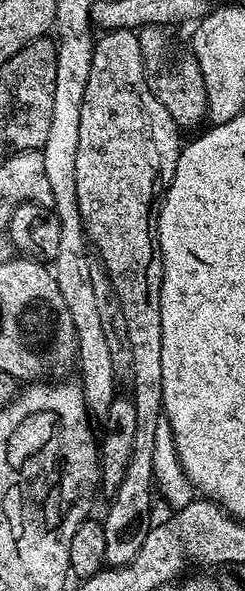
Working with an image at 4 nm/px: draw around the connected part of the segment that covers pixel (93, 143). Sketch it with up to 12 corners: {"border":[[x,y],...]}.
{"border":[[137,33],[93,45],[78,208],[121,301],[134,440],[105,563],[154,525],[162,195],[181,131]]}

